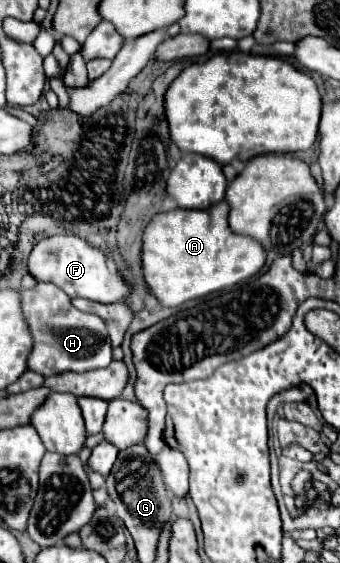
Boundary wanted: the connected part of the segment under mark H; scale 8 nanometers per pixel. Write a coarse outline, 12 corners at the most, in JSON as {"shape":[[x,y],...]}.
{"shape":[[57,286],[21,290],[29,370],[87,372],[111,362],[105,322]]}

